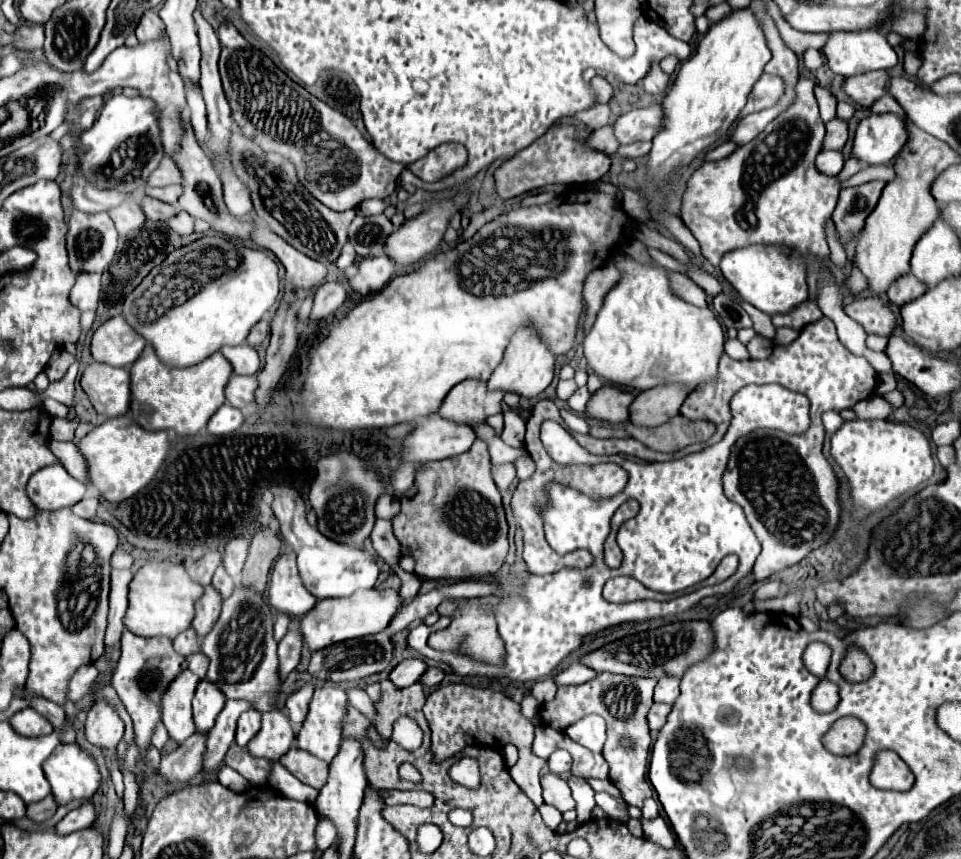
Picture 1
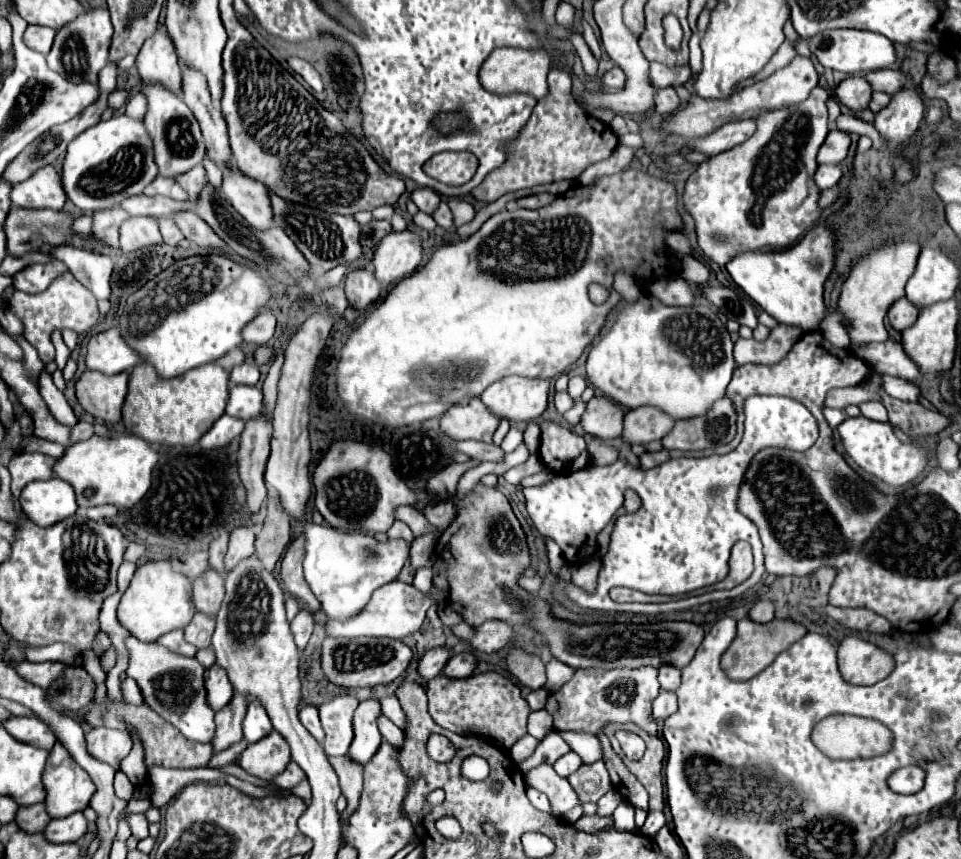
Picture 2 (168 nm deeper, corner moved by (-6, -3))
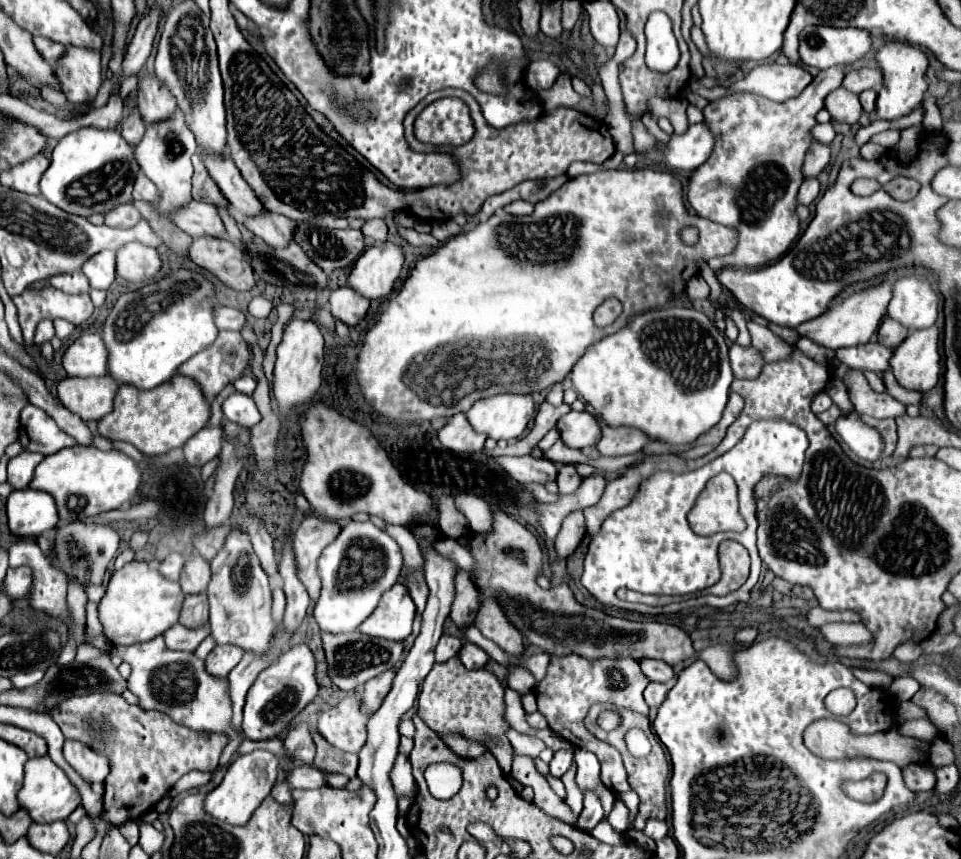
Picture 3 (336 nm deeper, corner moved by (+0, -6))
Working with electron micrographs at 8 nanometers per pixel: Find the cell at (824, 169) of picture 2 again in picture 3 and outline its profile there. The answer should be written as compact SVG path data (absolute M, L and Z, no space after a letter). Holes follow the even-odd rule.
M815 177L805 179L803 185L801 185L801 189L799 189L799 203L801 205L809 205L819 195L819 191L821 191L819 179L815 179Z

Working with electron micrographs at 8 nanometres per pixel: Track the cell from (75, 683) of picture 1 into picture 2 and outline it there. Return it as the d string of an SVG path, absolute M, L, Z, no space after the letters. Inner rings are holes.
M23 662L17 666L17 674L35 686L47 688L49 682L55 680L63 672L63 668L65 668L65 664L61 664L61 662L41 662L41 664Z

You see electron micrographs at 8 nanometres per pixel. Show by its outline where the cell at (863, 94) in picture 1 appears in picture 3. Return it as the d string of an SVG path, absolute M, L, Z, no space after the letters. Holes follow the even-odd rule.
M837 87L835 91L831 91L825 97L825 109L829 111L833 121L841 121L841 123L857 123L857 119L863 113L863 107L859 103L859 97L851 91L847 91L845 87Z

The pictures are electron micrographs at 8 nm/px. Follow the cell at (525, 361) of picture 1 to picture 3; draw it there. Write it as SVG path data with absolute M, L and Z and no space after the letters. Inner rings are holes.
M501 393L473 403L467 419L475 431L499 441L521 439L529 421L535 417L533 395Z

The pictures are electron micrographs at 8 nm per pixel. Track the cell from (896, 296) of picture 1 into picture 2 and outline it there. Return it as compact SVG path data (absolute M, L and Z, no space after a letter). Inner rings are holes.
M901 298L901 300L897 300L891 308L889 308L889 324L897 330L897 332L903 332L903 330L907 330L907 328L911 328L913 324L915 324L915 320L917 320L917 314L919 314L919 310L913 306L913 304L909 304L909 300L907 298Z

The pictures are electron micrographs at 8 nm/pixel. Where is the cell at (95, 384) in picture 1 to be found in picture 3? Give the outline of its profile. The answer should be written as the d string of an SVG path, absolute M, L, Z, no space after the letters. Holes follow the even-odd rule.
M111 375L103 377L67 377L57 385L59 401L83 421L101 421L109 411L113 411L113 397L119 383Z

